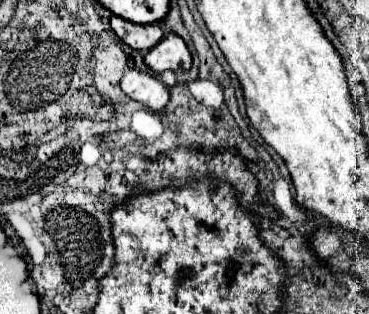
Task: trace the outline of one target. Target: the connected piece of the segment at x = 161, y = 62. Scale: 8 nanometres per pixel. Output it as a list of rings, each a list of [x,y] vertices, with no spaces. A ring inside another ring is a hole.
[[[175,33],[167,35],[159,45],[155,45],[151,51],[145,53],[145,65],[155,73],[161,73],[165,69],[187,71],[191,69],[191,63],[193,63],[193,57],[189,47]]]

